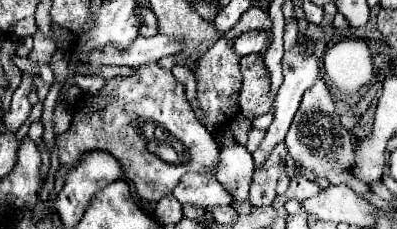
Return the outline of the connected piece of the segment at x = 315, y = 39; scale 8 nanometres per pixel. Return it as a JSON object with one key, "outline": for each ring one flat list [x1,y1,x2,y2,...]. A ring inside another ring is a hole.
{"outline":[[308,25,306,35,304,35,304,37,298,37,296,47,282,57,284,83,280,85,280,89,278,89,278,93,276,93,276,99,274,99,274,121,272,121,272,125,266,129,266,137,262,139,260,147,254,151,256,169,262,169,264,163,266,163,266,159,268,159,270,153,274,151,274,147,284,141,284,137,286,137,286,133,288,133,288,129,290,129,290,125,292,125,292,119,294,119,294,115,296,115,296,111,298,111,298,105,300,105,300,99,302,99,304,91,306,91,308,87,312,87,314,81,320,77,320,67,322,67,322,59,320,59,320,57,324,57,326,49,328,49,328,45,326,45,326,41,324,41,324,31,322,31,322,27]]}

